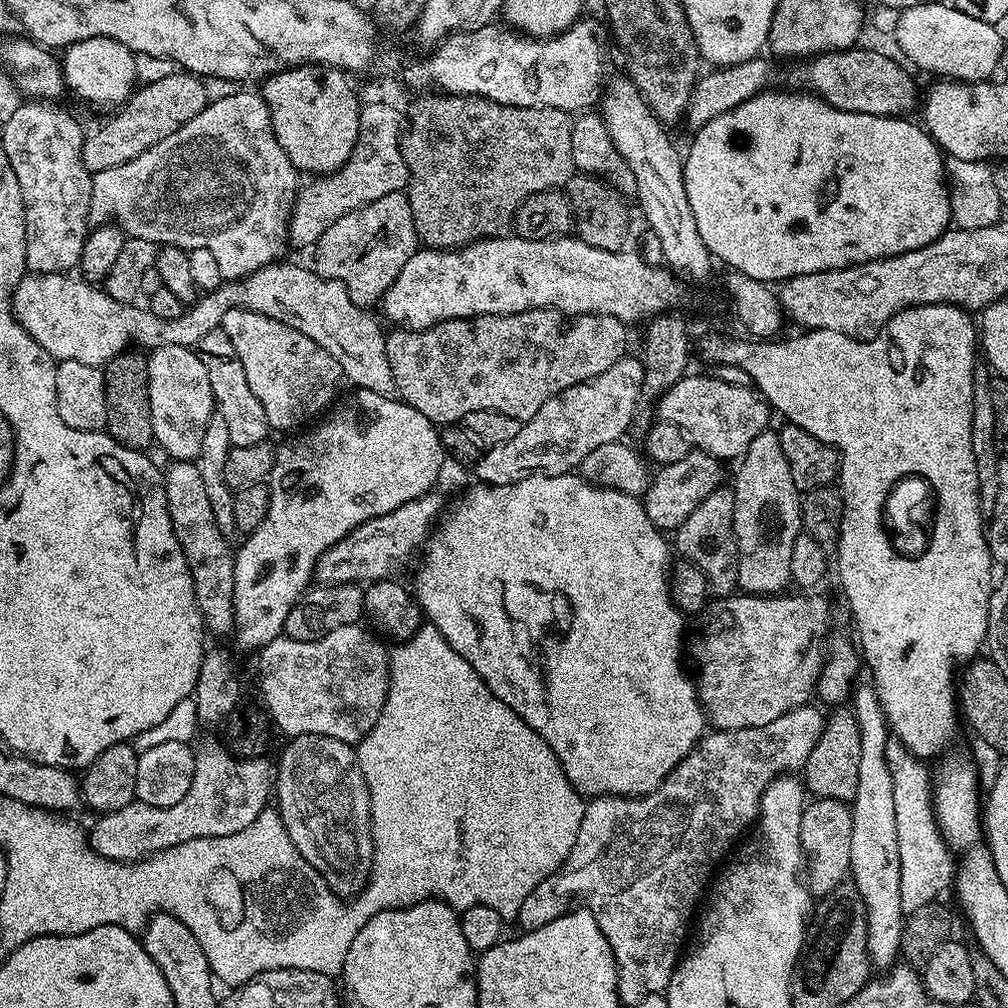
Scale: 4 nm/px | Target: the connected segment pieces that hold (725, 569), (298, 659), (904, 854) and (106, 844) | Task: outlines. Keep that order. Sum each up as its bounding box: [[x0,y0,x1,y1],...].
[[674,487,738,598],[258,624,390,745],[886,738,954,913],[89,743,274,863]]

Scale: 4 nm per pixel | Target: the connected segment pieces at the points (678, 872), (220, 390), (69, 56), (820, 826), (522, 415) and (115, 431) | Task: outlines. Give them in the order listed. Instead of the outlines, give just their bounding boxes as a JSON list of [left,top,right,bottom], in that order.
[[519,707,826,1006],[198,326,270,447],[62,36,137,109],[800,798,852,898],[386,308,629,426],[103,350,153,450]]

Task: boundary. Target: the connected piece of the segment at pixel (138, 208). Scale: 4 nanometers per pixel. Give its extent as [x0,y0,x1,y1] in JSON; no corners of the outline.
[89,92,298,282]

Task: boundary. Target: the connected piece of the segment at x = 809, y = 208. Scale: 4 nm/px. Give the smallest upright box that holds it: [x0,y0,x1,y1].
[683,90,952,282]

